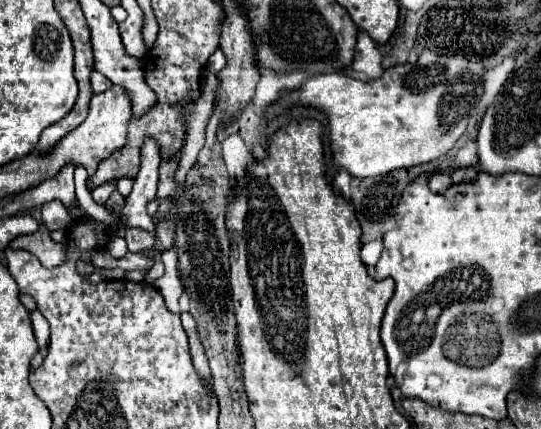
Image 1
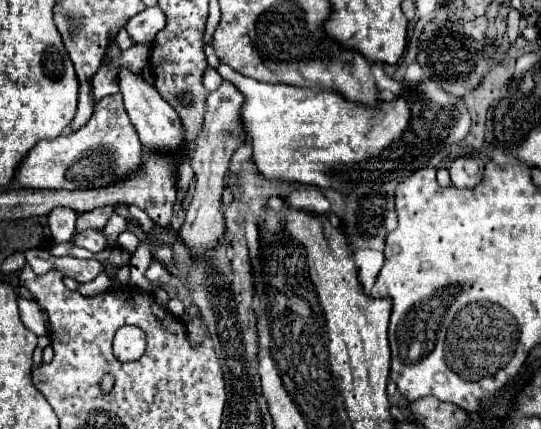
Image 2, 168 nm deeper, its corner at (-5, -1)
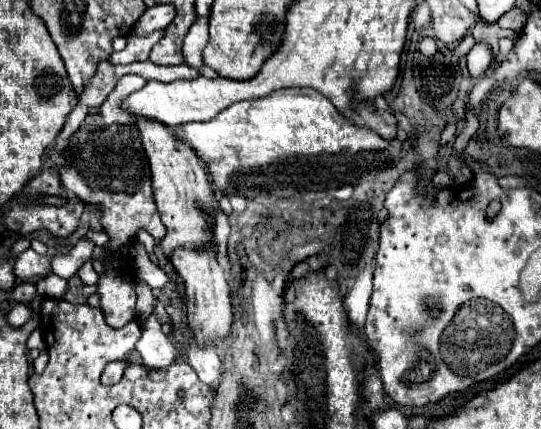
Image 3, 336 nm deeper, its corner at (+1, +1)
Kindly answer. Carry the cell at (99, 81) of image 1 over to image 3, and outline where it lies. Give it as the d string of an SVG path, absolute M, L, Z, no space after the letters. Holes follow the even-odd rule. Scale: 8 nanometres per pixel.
M153 31L153 35L147 35L147 37L129 37L127 47L119 53L113 53L109 61L113 65L125 65L125 63L133 63L133 61L147 61L151 47L157 41L161 41L161 37L163 37L163 31Z

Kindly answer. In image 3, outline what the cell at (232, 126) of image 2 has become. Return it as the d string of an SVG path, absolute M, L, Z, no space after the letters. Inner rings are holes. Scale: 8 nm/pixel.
M177 249L171 257L175 271L185 281L185 299L187 299L187 325L193 329L195 339L199 345L215 345L217 341L229 335L229 327L233 323L231 313L231 291L225 279L225 271L217 263L217 253L211 249L205 251L191 251L191 249Z

